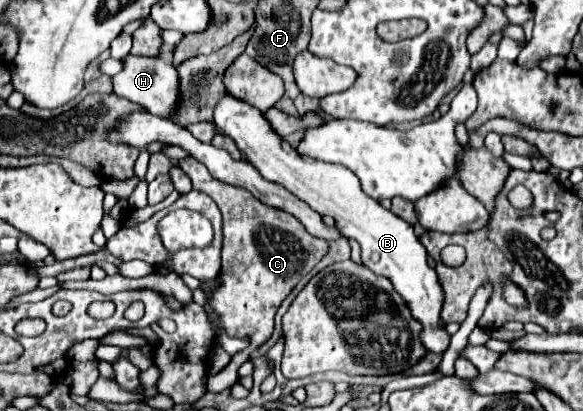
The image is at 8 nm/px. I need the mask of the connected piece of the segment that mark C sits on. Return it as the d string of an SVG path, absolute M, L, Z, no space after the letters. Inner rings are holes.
M194 158L178 160L178 164L190 176L192 188L208 194L222 212L224 246L222 270L218 276L220 288L212 294L210 306L218 314L218 324L228 336L250 336L248 348L235 354L222 372L208 378L208 390L222 392L238 382L238 366L270 338L278 306L300 282L300 278L306 276L316 262L320 262L328 250L328 244L314 238L292 214L286 214L284 210L270 210L270 206L262 206L262 202L258 202L258 198L254 198L248 190L212 178L206 166Z

